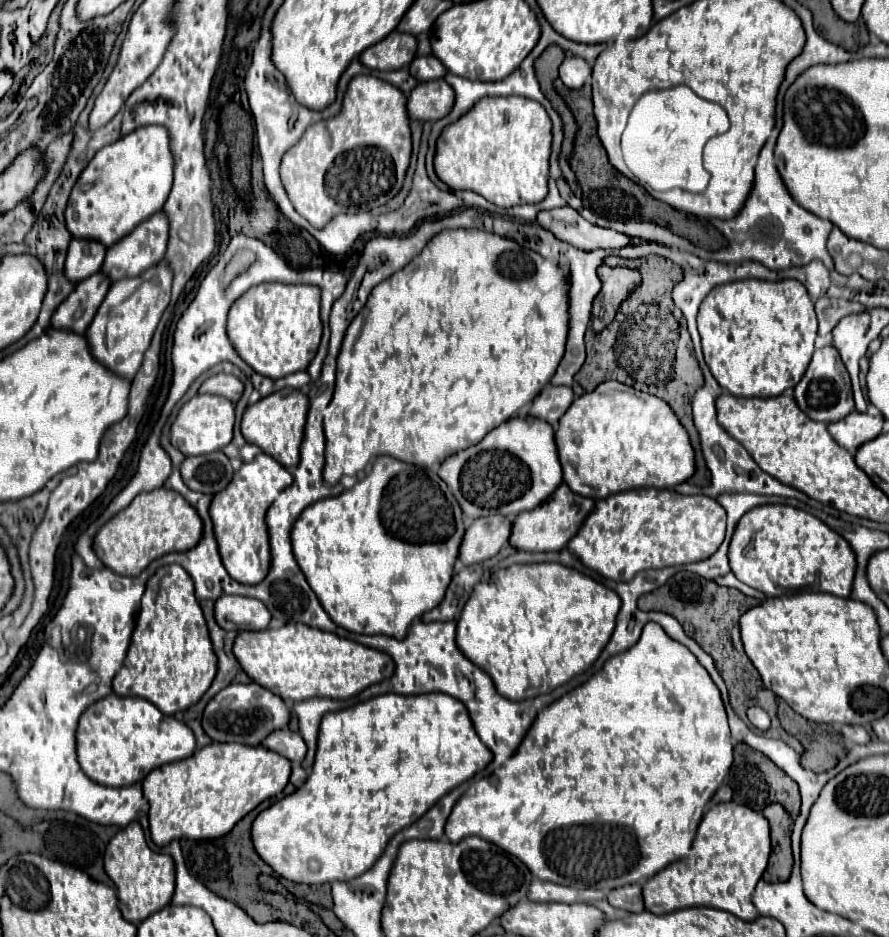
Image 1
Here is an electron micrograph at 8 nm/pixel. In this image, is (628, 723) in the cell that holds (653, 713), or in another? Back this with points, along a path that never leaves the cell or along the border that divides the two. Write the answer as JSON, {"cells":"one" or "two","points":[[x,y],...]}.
{"cells":"one","points":[[640,717]]}

